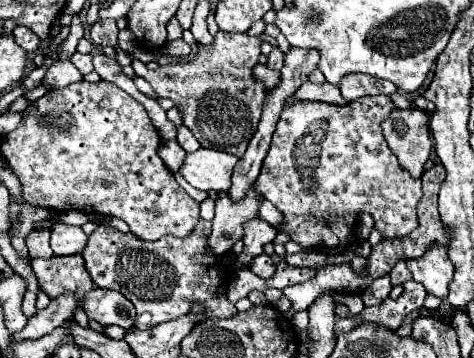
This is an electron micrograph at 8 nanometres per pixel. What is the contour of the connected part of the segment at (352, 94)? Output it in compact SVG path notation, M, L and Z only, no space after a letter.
M363 73L343 75L343 79L339 81L339 89L347 101L355 101L365 95L391 95L397 91L397 87L391 81L373 79L371 75Z

